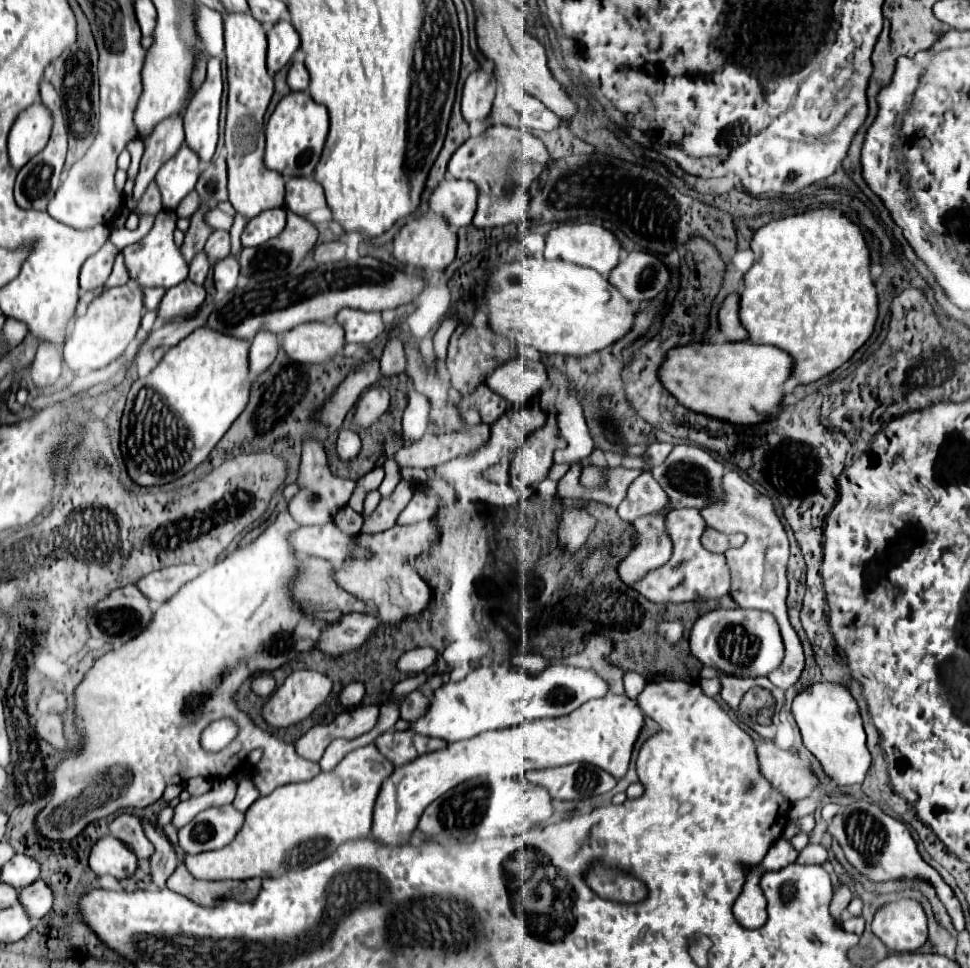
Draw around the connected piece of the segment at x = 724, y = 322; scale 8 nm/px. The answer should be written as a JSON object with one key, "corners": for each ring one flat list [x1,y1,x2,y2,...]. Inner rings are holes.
{"corners":[[729,295,719,309,719,329,721,333,725,333,727,341,747,339,747,331,743,331,737,317,737,305,739,305,739,295]]}

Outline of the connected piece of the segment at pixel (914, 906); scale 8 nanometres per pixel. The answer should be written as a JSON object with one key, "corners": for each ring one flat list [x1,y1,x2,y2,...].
{"corners":[[903,897,895,903,885,903,877,909,873,933,893,947,889,941,919,941,925,943,927,915,917,899]]}

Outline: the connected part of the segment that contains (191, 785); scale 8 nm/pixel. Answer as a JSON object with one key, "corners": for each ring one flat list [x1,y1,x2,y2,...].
{"corners":[[195,777,195,779,189,779,185,783,185,789,189,791,191,797,199,797,203,793,207,793,212,787,211,779,203,779,203,777]]}

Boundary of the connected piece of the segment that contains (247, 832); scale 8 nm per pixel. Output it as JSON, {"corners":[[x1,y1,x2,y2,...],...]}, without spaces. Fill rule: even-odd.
{"corners":[[359,747,343,757,329,773,319,773,307,783,277,787,271,795,259,797,247,809,243,831,219,851,187,855,185,865,197,879,251,879,279,877,291,869,303,869,329,857,341,843,365,839,371,833,373,809,381,785,395,765,375,747]]}

